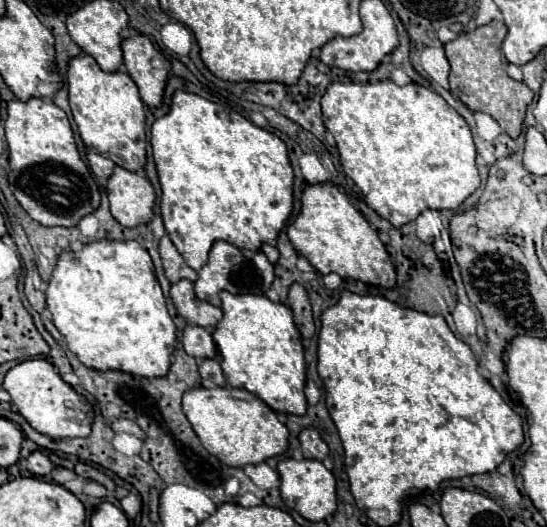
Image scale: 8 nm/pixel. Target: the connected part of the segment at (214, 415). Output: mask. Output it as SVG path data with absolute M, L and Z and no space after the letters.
M215 386L215 388L191 388L183 394L183 414L191 422L203 448L217 456L227 466L247 466L265 462L271 456L279 456L287 450L289 430L281 424L275 412L257 396L243 388Z

